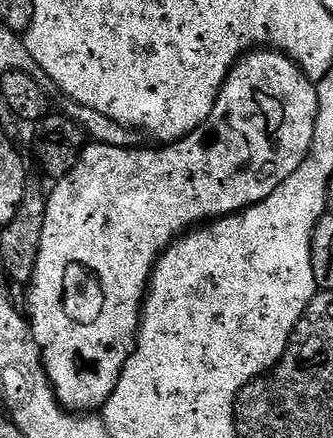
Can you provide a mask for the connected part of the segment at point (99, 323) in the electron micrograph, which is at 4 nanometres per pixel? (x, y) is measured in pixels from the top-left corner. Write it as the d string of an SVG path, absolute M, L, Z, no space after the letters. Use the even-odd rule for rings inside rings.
M254 50L245 53L225 79L225 85L219 90L219 98L211 110L211 114L201 127L196 128L190 136L164 146L142 146L140 148L116 148L102 144L86 143L77 157L77 164L62 180L52 185L53 193L48 193L45 201L45 221L43 222L43 242L39 242L39 258L35 262L35 274L27 284L27 319L33 329L33 337L41 348L41 361L45 363L47 378L53 383L53 393L64 408L78 414L93 414L104 409L111 398L115 386L119 386L119 378L125 369L125 363L133 349L137 347L137 332L141 328L141 310L145 303L145 294L149 291L149 279L153 276L153 267L158 258L173 245L174 240L186 232L198 227L202 222L212 222L222 216L235 216L238 212L263 202L309 156L311 142L314 137L316 120L316 88L314 81L303 74L303 70L290 56L276 50Z

